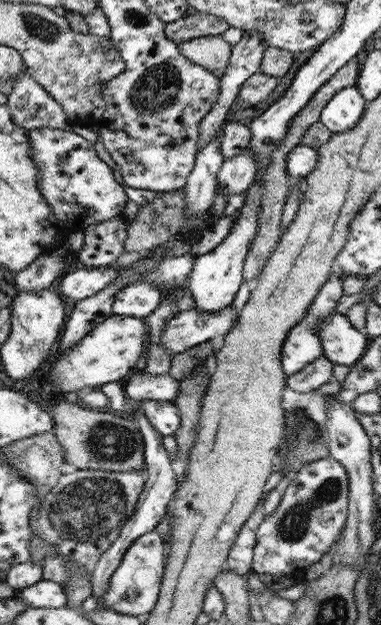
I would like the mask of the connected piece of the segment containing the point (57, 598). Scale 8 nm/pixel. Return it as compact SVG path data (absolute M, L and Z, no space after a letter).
M43 579L39 584L17 591L16 594L33 608L63 608L69 604L65 586L52 580Z

